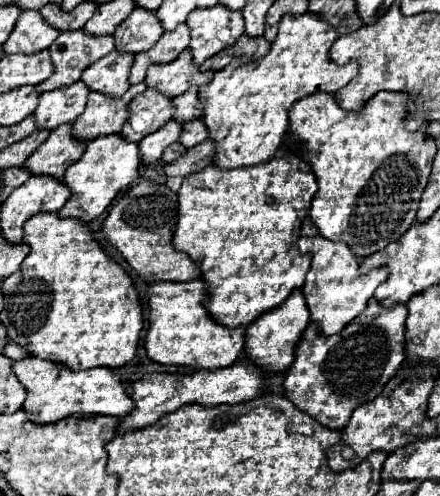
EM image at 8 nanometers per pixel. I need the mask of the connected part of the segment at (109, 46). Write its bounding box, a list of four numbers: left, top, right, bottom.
[37,29,115,91]

